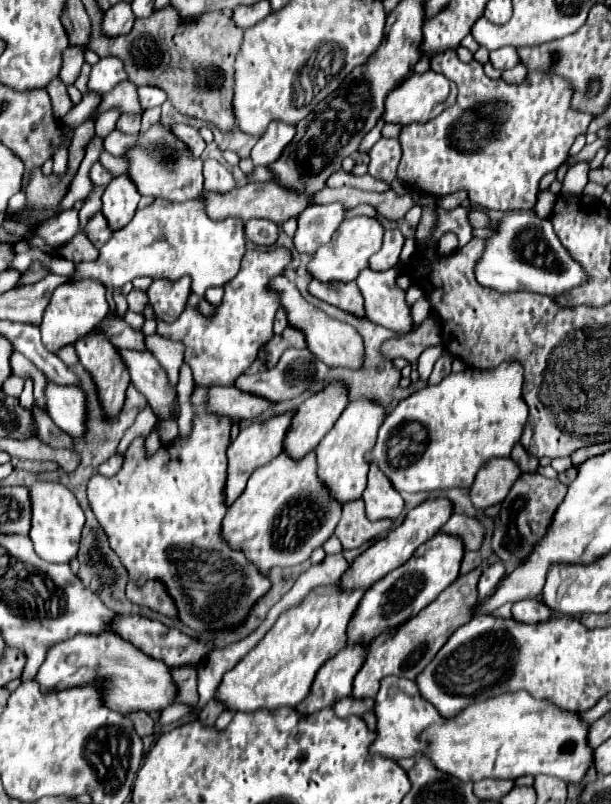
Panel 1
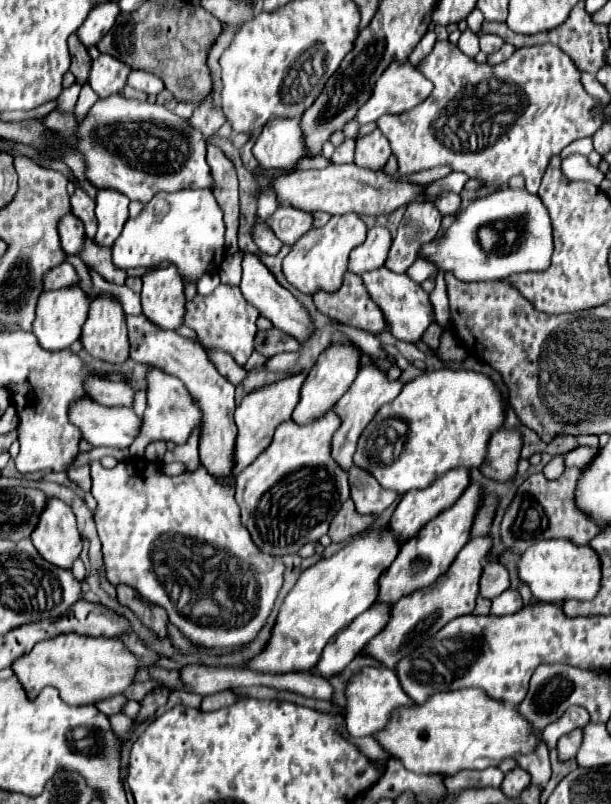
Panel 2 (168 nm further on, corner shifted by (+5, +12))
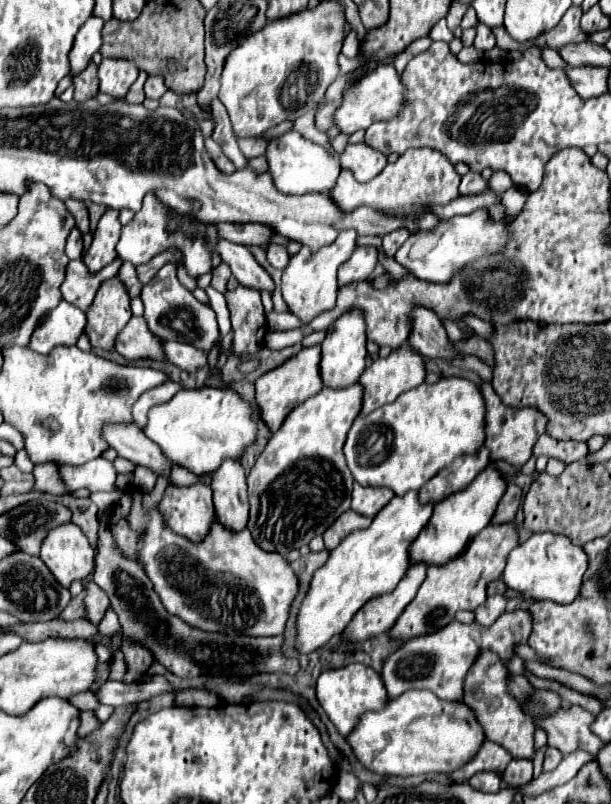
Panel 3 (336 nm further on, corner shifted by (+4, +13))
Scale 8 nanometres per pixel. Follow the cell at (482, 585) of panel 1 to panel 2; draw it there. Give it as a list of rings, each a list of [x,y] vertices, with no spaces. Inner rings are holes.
[[[487,563],[481,575],[481,597],[495,599],[509,589],[509,573],[501,563]]]

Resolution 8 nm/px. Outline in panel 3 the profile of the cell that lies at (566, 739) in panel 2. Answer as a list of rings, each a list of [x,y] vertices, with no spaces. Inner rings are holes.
[[[548,748],[546,750],[546,758],[544,758],[544,772],[550,772],[554,770],[558,764],[562,762],[562,752],[558,748]]]

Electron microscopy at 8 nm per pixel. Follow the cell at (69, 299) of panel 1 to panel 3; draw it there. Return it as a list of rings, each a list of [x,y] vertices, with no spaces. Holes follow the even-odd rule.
[[[60,300],[60,304],[54,310],[42,316],[40,324],[32,334],[30,348],[34,348],[34,352],[48,354],[50,348],[54,348],[54,344],[76,344],[76,340],[84,332],[84,326],[84,312],[78,310],[74,304]]]

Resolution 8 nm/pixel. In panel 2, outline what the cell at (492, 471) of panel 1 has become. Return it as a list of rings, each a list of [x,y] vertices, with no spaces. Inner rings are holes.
[[[497,429],[489,439],[487,459],[481,465],[481,473],[487,479],[495,479],[499,483],[509,481],[517,473],[517,463],[521,457],[521,435],[511,429]]]

